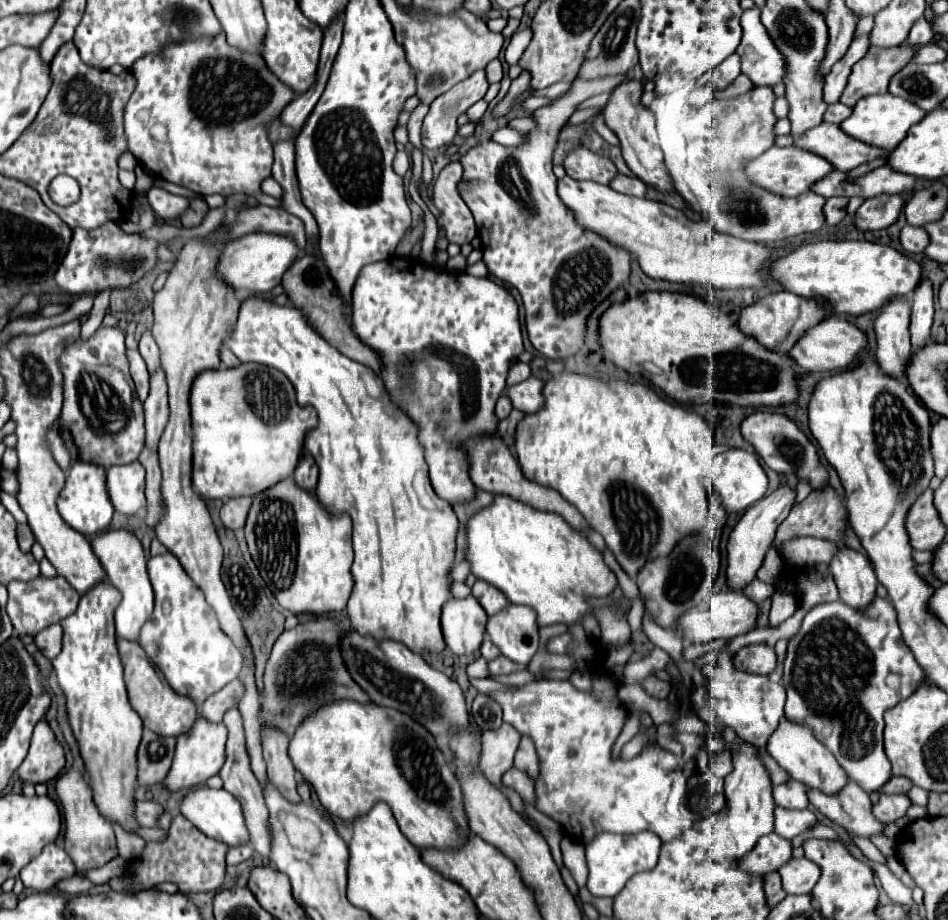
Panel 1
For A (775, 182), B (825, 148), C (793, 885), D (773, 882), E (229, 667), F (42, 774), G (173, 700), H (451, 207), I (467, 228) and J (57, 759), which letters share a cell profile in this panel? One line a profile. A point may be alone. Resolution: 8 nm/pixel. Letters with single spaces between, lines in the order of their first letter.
A
B
C
D
E
F J
G
H I

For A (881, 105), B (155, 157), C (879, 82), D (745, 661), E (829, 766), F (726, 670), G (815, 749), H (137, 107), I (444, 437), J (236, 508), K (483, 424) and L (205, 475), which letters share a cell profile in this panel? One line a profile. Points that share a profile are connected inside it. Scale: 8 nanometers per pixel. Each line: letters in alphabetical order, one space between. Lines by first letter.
A
B H
C
D
E G
F
I K
J
L

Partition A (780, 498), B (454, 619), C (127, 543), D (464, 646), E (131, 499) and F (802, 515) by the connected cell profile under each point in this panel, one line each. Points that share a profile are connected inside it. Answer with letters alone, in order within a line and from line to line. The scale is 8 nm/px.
A
B D
C
E
F

